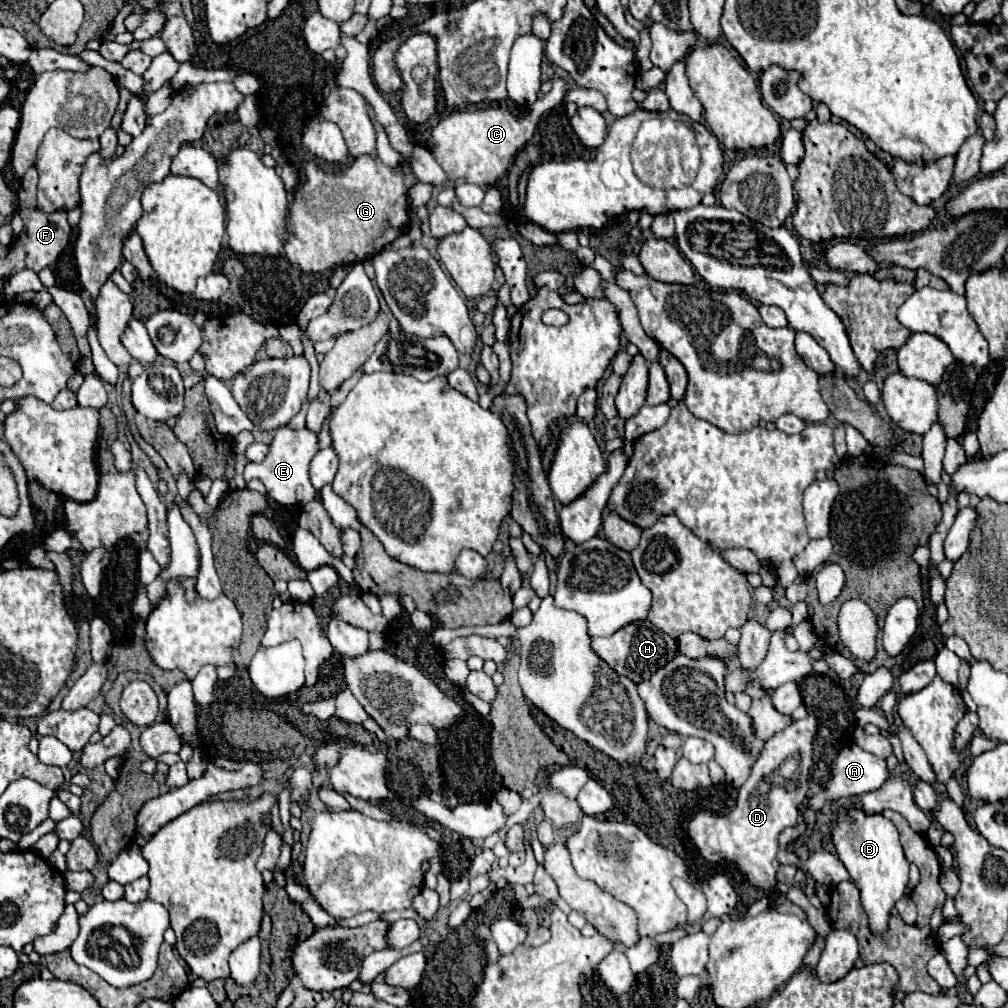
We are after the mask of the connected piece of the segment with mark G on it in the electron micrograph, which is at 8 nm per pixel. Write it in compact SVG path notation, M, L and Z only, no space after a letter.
M357 156L351 166L343 172L323 172L315 162L305 164L305 184L295 192L287 218L287 244L285 254L293 266L307 274L333 270L337 266L351 266L371 258L389 246L395 240L395 222L397 238L407 232L409 226L409 190L419 182L413 170L405 174L403 166L389 168L377 156Z

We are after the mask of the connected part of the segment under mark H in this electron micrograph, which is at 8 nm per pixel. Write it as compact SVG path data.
M649 620L631 622L629 626L623 626L621 630L605 638L593 638L591 646L593 646L593 652L601 656L617 674L627 676L635 684L647 680L653 672L657 672L661 666L665 666L677 656L677 642L669 638L663 630L653 626Z

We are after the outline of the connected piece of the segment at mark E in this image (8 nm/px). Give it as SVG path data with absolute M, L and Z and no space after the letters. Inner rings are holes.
M283 426L275 432L273 442L269 446L269 454L263 462L253 464L249 462L245 466L245 480L261 480L267 488L269 498L277 500L279 504L285 506L293 506L293 504L307 504L315 498L315 490L309 484L309 462L311 458L317 454L319 450L319 436L317 432L309 430L309 428L301 428L301 430L293 430L289 426Z

